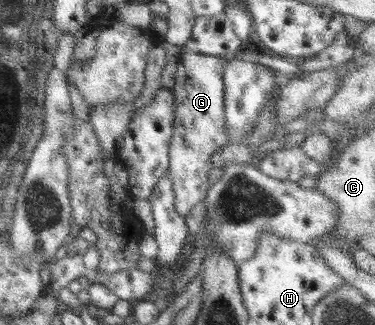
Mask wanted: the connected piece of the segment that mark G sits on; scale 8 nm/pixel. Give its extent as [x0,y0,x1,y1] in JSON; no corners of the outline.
[169,52,230,216]

